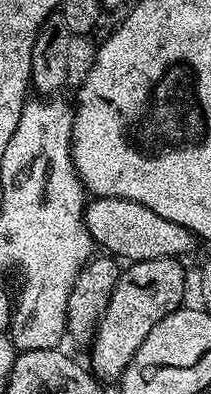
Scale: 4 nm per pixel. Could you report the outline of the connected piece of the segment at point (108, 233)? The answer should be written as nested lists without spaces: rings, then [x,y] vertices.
[[[99,196],[90,199],[85,205],[85,225],[98,249],[135,264],[148,260],[185,258],[195,245],[193,233],[179,226],[179,222],[170,222],[155,214],[155,210],[127,198]]]

